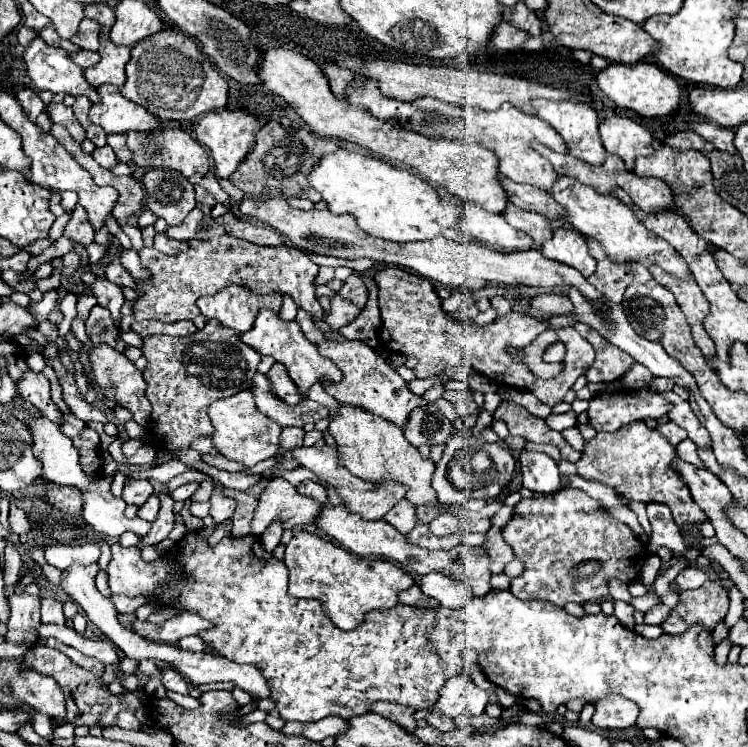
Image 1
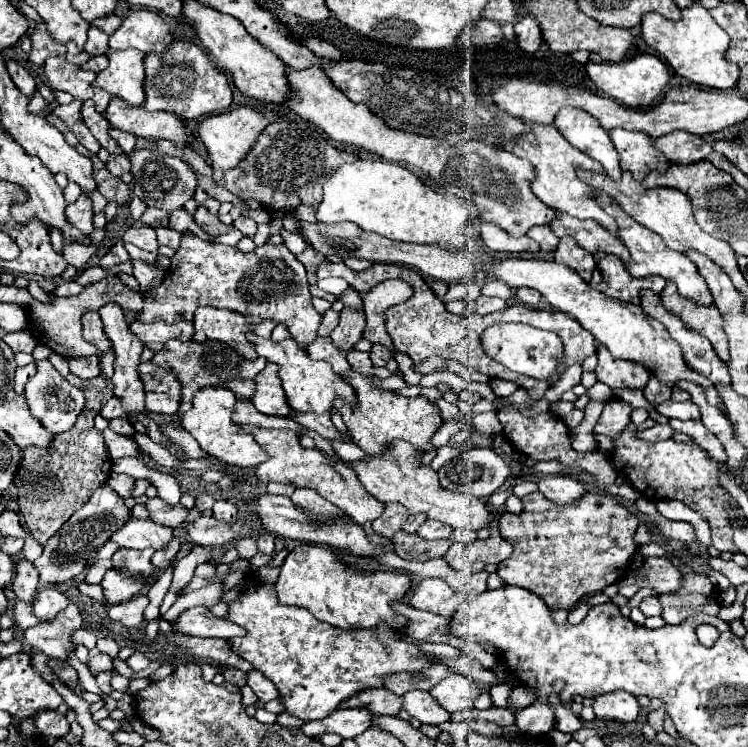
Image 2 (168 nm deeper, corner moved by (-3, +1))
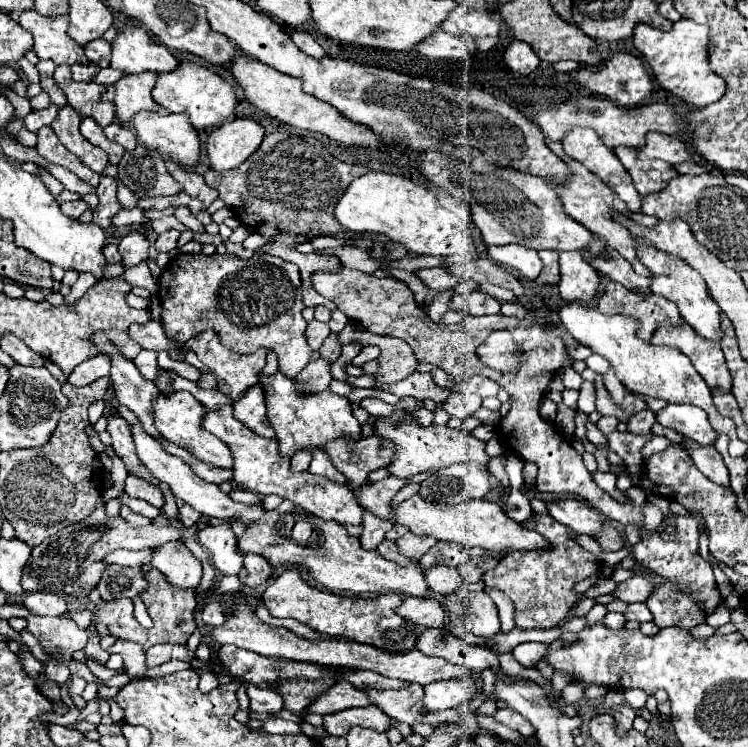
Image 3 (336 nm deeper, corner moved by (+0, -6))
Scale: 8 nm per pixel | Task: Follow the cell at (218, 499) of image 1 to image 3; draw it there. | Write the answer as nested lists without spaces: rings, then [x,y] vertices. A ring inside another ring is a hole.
[[[228,524],[206,526],[198,532],[198,540],[210,552],[210,562],[220,574],[240,574],[242,556],[236,552],[236,536]]]

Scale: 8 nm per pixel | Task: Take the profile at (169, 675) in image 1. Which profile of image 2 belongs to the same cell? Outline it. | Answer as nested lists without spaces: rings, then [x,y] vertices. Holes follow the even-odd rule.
[[[135,651],[135,653],[127,659],[127,665],[129,665],[133,671],[143,671],[143,669],[149,667],[149,663],[151,663],[151,659],[145,657],[145,653],[141,653],[141,651]]]

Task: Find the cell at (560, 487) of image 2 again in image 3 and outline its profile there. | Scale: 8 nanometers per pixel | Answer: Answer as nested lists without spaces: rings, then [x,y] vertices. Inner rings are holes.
[[[560,500],[548,504],[548,512],[552,518],[556,518],[560,524],[568,526],[574,532],[588,534],[592,538],[598,536],[602,528],[602,514],[592,510],[582,500]]]

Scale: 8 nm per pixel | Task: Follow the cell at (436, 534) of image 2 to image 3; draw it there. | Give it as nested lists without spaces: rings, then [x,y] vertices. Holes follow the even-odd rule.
[[[406,532],[400,540],[396,540],[396,546],[400,550],[402,556],[410,558],[410,560],[420,560],[432,546],[436,544],[436,540],[432,540],[430,536],[416,536],[412,532]]]

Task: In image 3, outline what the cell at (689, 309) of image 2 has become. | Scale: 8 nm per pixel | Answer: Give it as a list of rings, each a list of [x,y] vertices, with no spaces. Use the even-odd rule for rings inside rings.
[[[682,324],[678,328],[660,326],[660,330],[652,336],[650,342],[656,346],[678,348],[680,352],[684,352],[684,356],[690,358],[690,362],[702,374],[710,390],[722,388],[722,392],[730,392],[732,378],[718,342],[700,338],[688,324]]]

